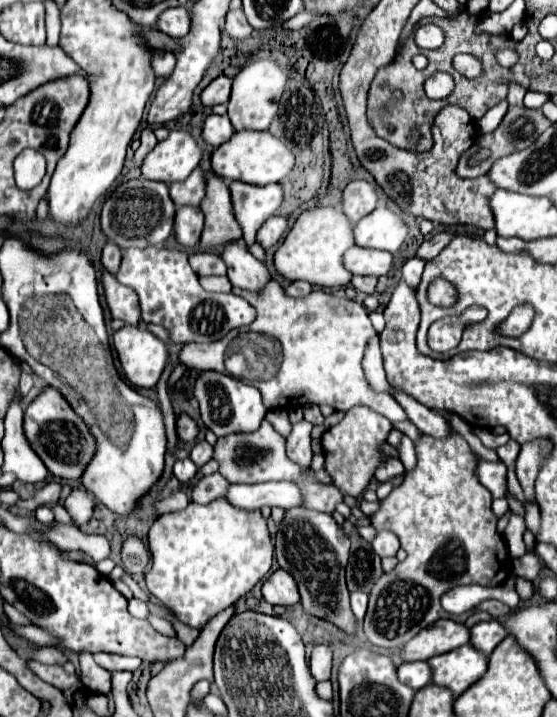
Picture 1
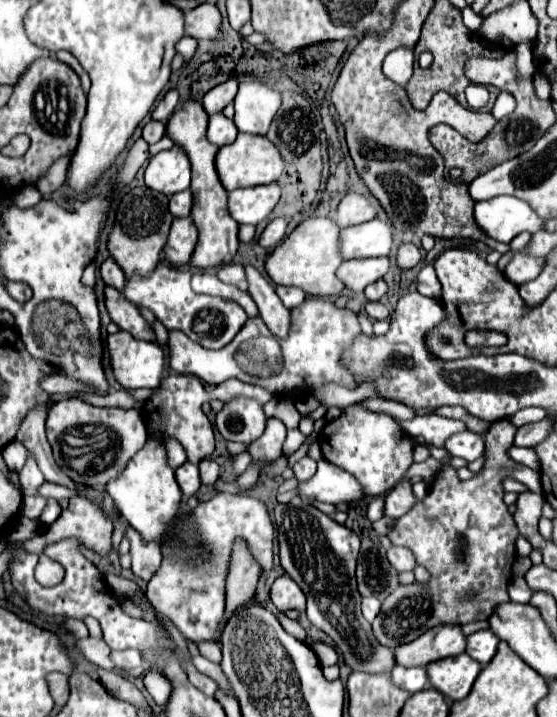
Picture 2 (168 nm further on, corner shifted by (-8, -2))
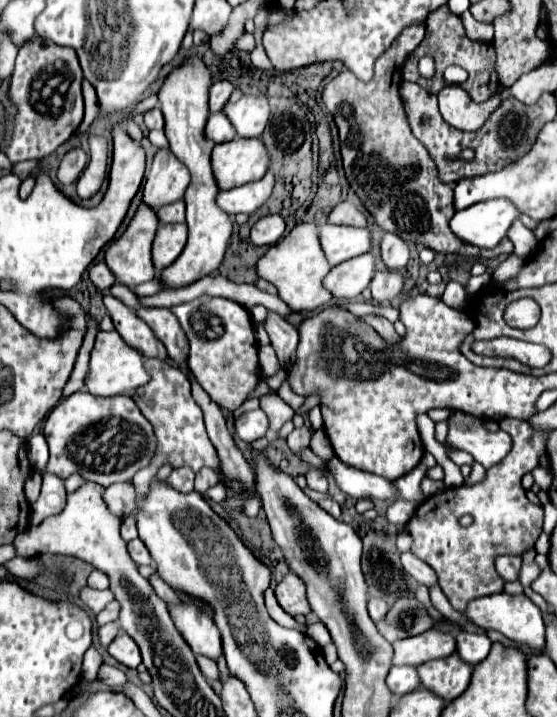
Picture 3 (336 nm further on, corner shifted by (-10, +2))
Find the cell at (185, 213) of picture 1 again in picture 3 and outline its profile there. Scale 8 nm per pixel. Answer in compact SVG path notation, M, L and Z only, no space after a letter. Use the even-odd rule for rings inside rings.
M165 224L155 234L151 258L155 268L167 268L177 260L187 242L187 224Z

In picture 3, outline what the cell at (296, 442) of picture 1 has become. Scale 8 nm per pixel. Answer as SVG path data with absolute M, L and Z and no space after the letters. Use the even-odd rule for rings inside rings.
M313 468L313 470L309 470L307 474L307 486L311 488L311 490L317 490L317 492L327 492L327 478L325 478L325 472L323 470L317 470L317 468Z

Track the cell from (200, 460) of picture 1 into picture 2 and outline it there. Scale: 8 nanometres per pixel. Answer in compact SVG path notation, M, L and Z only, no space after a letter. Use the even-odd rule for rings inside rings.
M205 458L199 462L199 474L201 474L203 484L213 484L217 480L217 474L219 474L219 464L211 458Z

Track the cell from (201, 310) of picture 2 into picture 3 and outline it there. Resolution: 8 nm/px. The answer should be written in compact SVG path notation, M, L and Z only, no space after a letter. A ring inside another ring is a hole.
M199 298L187 304L173 306L171 312L177 316L183 332L189 340L189 368L195 374L203 390L221 408L233 412L237 410L255 386L259 378L259 358L257 340L253 336L253 320L249 310L227 298Z

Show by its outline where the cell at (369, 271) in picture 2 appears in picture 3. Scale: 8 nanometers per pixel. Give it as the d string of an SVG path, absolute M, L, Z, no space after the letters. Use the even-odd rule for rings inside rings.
M371 254L355 256L335 268L323 278L323 286L333 294L333 298L351 300L357 298L371 282L375 272L375 258Z

